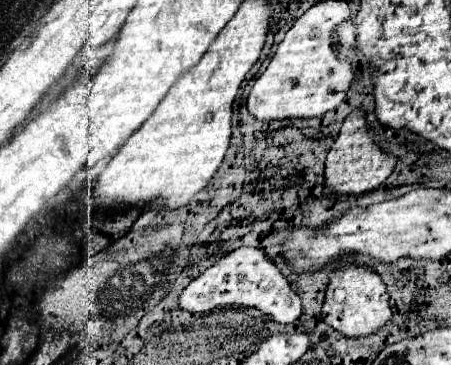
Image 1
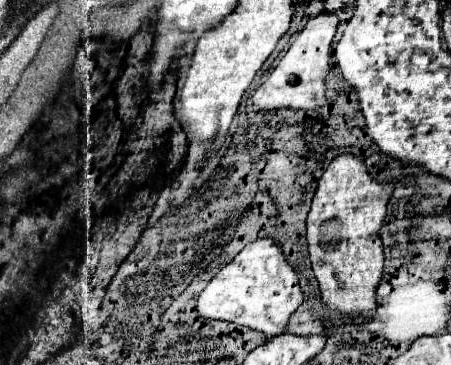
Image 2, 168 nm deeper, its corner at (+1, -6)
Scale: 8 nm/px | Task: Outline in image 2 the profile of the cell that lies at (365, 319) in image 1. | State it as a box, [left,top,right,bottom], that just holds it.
[306,154,392,320]

